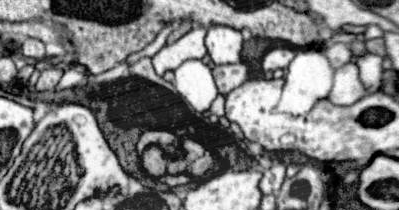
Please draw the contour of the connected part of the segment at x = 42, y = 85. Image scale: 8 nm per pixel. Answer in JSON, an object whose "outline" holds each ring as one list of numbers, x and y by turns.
{"outline":[[54,66,42,70,42,74,38,78,38,84,36,84,36,90,52,90,52,88,56,88,62,74,64,74,64,70,56,70]]}

